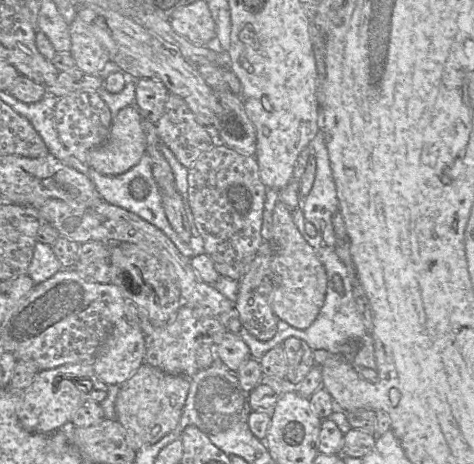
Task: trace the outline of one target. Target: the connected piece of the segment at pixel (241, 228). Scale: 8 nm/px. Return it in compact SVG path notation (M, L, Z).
M216 142L216 145L203 153L189 168L189 205L199 234L203 239L203 251L212 259L220 276L239 281L248 271L264 241L261 236L261 227L267 189L260 179L256 157L243 155L221 142Z

